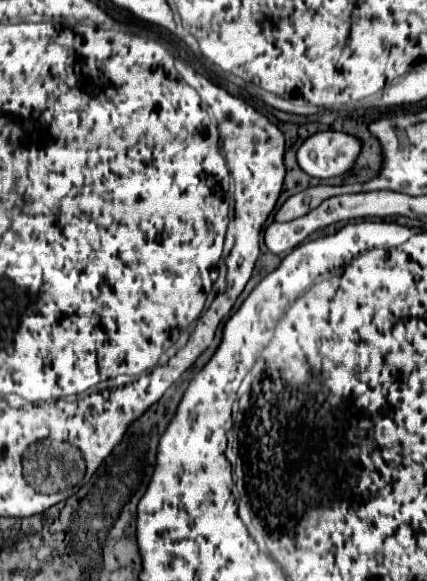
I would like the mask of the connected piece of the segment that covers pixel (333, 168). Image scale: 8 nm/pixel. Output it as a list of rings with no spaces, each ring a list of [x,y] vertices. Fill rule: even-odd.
[[[322,131],[310,135],[296,151],[296,161],[304,173],[316,179],[336,177],[348,171],[360,153],[360,141],[348,133]]]

